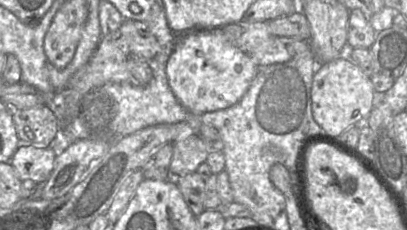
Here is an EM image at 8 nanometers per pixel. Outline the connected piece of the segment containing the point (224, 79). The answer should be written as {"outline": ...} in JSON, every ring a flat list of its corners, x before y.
{"outline":[[199,29,178,38,165,71,168,84,181,105,194,115,201,115,237,103,252,83,257,68,250,55,228,42,220,29]]}

